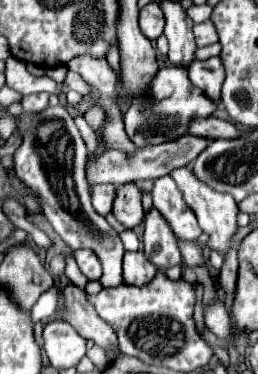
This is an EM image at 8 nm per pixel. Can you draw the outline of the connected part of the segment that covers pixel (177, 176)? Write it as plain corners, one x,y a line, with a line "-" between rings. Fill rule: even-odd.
178,167
178,169
170,171
170,177
172,177
174,183
178,185
178,189
182,191
182,197
184,197
186,205
196,213
202,231
210,235
210,239
208,239
208,249
216,249
216,251
220,251
222,255
226,255
228,249
234,245
234,243
232,243
232,235
234,235
236,229
238,229
238,225
236,225
238,207
236,207
234,197
232,197
232,195
226,195
226,193
218,193
218,191
206,187
206,183
198,183
198,179
196,179
194,171
190,171
190,167

